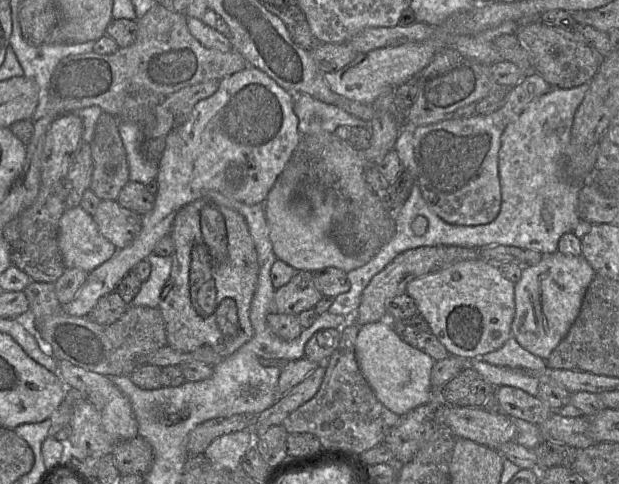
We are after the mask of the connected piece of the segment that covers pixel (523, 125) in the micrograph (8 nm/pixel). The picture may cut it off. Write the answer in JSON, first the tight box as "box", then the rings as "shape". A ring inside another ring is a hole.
{"box":[329,82,589,317],"shape":[[[589,82],[572,88],[552,87],[546,94],[532,100],[518,118],[505,127],[498,154],[500,212],[495,220],[484,225],[448,224],[432,212],[416,184],[413,128],[401,125],[394,150],[403,169],[414,178],[411,193],[403,206],[393,214],[393,236],[367,264],[347,273],[350,289],[334,299],[329,312],[346,317],[358,310],[363,292],[372,278],[397,256],[418,247],[445,245],[483,248],[503,245],[535,250],[544,256],[557,252],[561,236],[573,233],[580,221],[579,192],[582,184],[588,182],[574,181],[567,174],[568,147],[574,114],[588,89]],[[418,216],[426,218],[428,222],[423,235],[414,234],[411,228],[413,220]]]}

